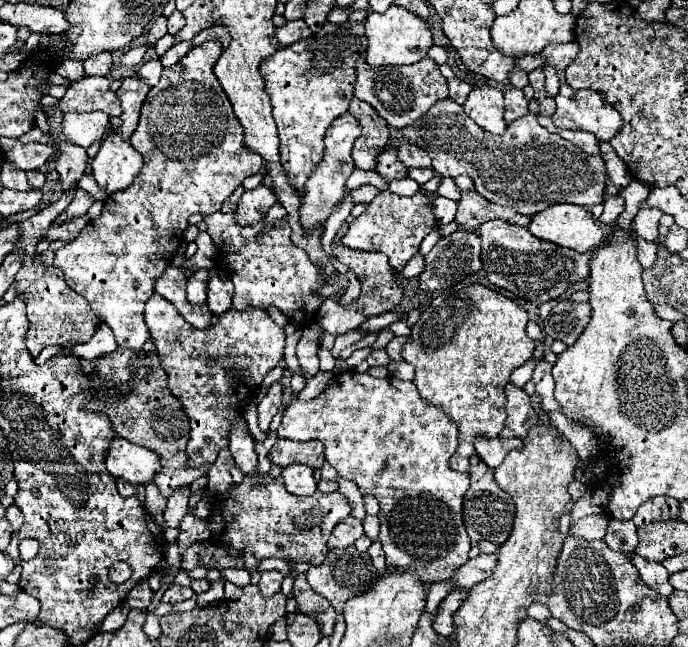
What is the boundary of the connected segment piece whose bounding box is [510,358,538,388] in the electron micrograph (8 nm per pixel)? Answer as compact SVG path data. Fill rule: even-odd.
M530 358L526 364L522 364L522 366L512 374L510 382L516 384L516 386L520 386L520 388L524 388L524 384L532 378L532 372L534 372L536 364L538 364L538 360L536 360L536 358Z

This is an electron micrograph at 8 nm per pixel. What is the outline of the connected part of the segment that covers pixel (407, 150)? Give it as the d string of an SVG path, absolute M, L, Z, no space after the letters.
M412 142L398 144L398 158L408 168L432 168L430 156L418 144L412 144Z

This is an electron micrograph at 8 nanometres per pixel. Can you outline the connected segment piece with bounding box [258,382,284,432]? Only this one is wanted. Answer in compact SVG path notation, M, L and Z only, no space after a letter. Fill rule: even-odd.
M274 382L268 388L266 396L260 398L260 402L258 402L258 426L260 426L262 432L268 432L268 426L270 426L272 418L276 416L278 408L282 404L282 392L284 392L282 384L280 382Z

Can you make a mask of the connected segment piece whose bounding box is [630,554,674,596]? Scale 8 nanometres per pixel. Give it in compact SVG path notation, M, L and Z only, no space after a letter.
M630 554L630 558L632 558L632 562L634 562L634 566L638 568L638 572L640 572L640 578L644 580L644 584L646 586L650 586L650 588L654 588L658 594L662 594L662 596L670 596L672 594L672 584L668 582L668 572L666 572L666 568L662 566L662 564L658 564L658 562L646 562L646 560L642 560L642 556L638 556L638 554Z

